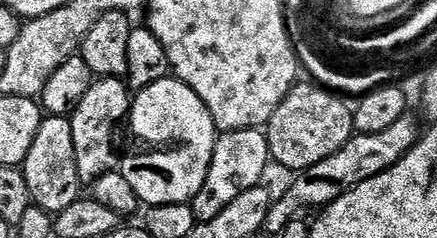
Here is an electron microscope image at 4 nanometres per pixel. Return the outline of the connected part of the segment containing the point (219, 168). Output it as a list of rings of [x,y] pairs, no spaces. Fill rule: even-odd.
[[[263,129],[229,130],[221,133],[216,139],[213,160],[209,166],[209,175],[202,190],[190,203],[197,222],[214,220],[222,208],[234,204],[242,192],[261,185],[265,181],[264,173],[270,167],[268,152],[268,135]]]

